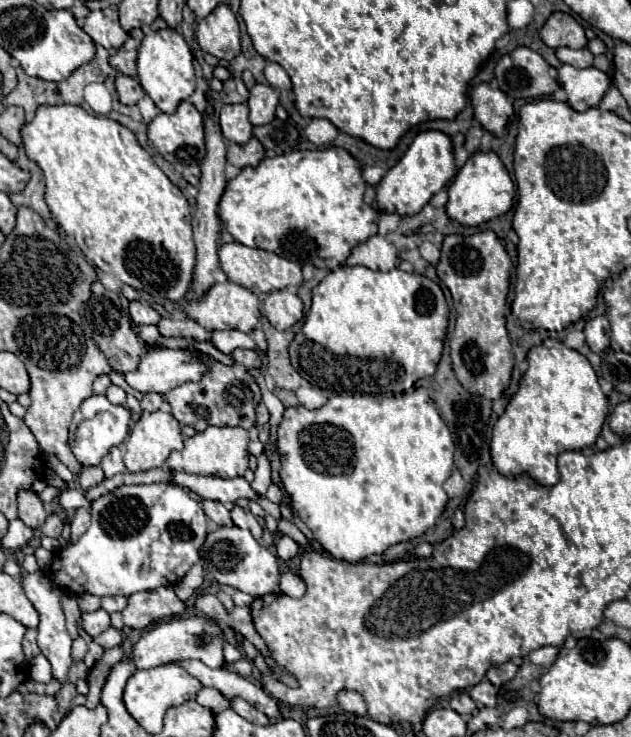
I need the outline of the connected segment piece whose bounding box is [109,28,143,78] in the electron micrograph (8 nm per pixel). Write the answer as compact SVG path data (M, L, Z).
M141 28L131 30L127 42L111 56L111 60L109 60L111 68L115 68L117 72L127 74L131 78L137 78L137 62L135 60L137 60L137 48L139 48L141 38L143 38Z

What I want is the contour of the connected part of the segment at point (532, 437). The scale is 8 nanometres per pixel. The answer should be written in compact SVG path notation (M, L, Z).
M549 338L541 346L533 346L527 360L529 368L517 394L493 426L491 458L495 468L507 478L527 474L543 486L555 486L559 482L557 456L563 450L593 446L601 434L609 412L607 396L589 360L559 340Z

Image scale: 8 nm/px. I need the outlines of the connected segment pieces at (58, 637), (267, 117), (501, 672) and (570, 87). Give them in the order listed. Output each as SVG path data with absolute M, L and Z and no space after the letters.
M37 570L33 574L23 574L23 590L27 594L27 598L31 600L31 604L35 606L35 610L39 612L39 626L37 626L37 644L41 648L41 654L51 662L53 666L53 676L55 680L59 682L65 682L67 680L67 672L69 672L69 666L71 666L71 636L67 634L67 628L65 628L65 616L63 616L63 610L61 610L61 602L59 602L59 596L61 596L61 590L55 588L55 584L51 584L51 578Z
M255 84L249 92L251 92L247 100L249 122L253 126L269 124L275 118L275 108L279 104L279 92L273 86L265 86L265 84Z
M505 662L505 664L493 666L493 668L487 672L487 678L489 678L489 682L491 682L493 686L497 686L497 688L499 688L501 684L505 684L505 682L513 680L515 672L517 672L517 666L515 666L513 662Z
M563 64L557 70L557 80L559 86L567 92L567 102L575 112L585 112L597 106L611 84L609 76L593 66L579 70L569 64Z

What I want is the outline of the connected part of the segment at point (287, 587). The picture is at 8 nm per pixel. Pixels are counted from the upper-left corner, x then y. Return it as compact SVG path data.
M293 572L281 574L281 592L283 594L289 594L293 598L301 598L305 594L305 590L307 590L307 586L301 576L297 576Z

